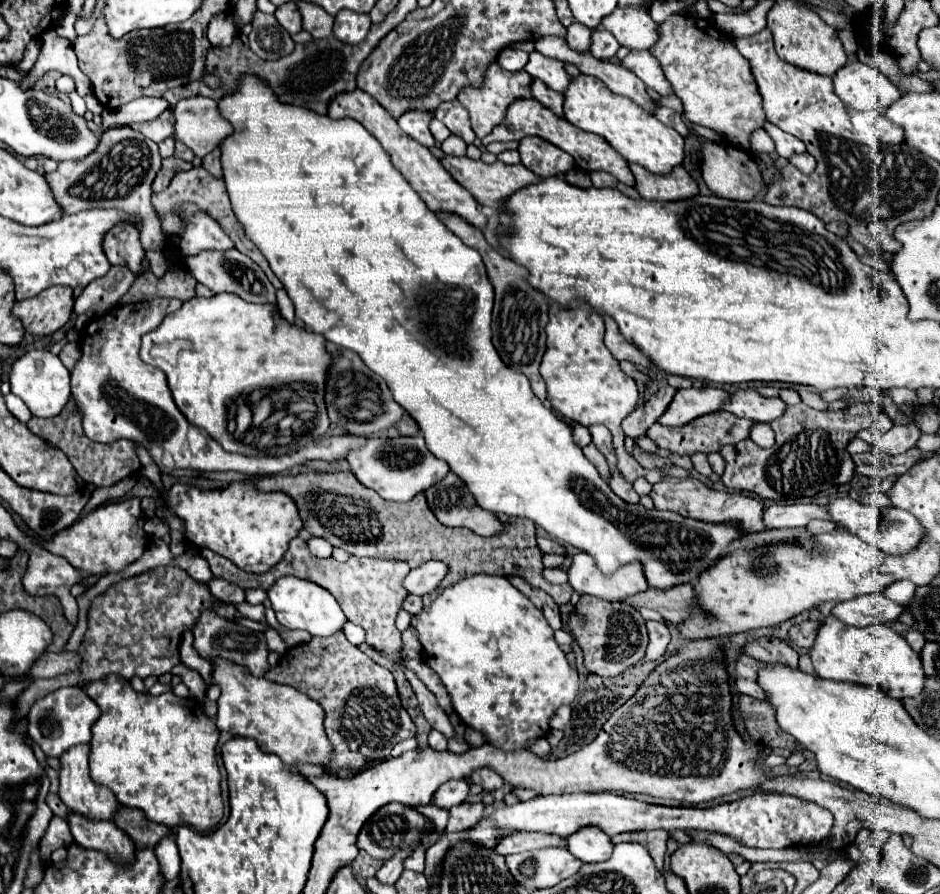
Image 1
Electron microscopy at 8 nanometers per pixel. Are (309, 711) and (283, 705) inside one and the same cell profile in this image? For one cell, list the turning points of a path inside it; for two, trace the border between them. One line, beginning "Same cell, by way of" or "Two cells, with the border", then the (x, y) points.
Same cell, by way of (296, 707)

